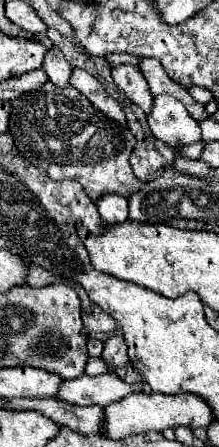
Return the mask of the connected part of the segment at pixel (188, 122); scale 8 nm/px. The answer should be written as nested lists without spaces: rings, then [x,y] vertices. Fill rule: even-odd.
[[[169,94],[157,96],[153,112],[147,116],[153,136],[167,146],[189,146],[201,140],[199,122],[189,116],[185,106]]]

